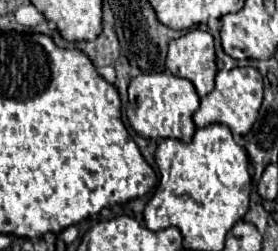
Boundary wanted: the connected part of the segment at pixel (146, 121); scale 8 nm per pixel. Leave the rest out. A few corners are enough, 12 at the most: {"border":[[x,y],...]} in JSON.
{"border":[[168,69],[131,79],[137,135],[189,141],[199,95]]}

